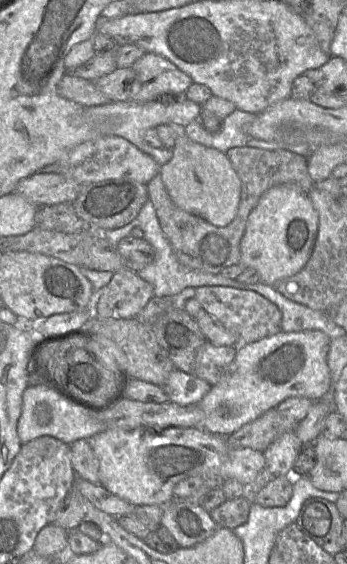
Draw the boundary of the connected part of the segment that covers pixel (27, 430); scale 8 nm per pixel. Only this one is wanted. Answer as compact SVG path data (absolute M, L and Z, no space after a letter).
M30 380L29 386L23 392L21 407L17 424L17 435L21 445L43 436L50 436L71 444L80 439L88 440L105 429L97 412L73 404L53 390Z

